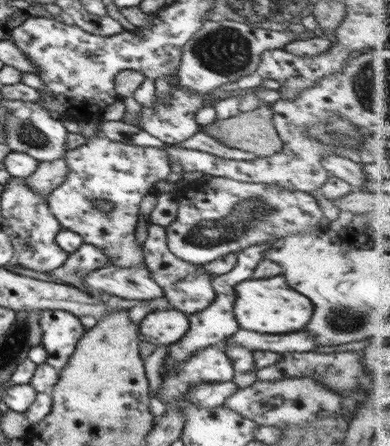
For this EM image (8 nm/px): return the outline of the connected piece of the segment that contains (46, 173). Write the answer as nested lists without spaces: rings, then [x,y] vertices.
[[[60,157],[60,159],[39,163],[34,174],[28,176],[25,182],[30,189],[47,197],[55,188],[58,188],[67,175],[68,163]]]

